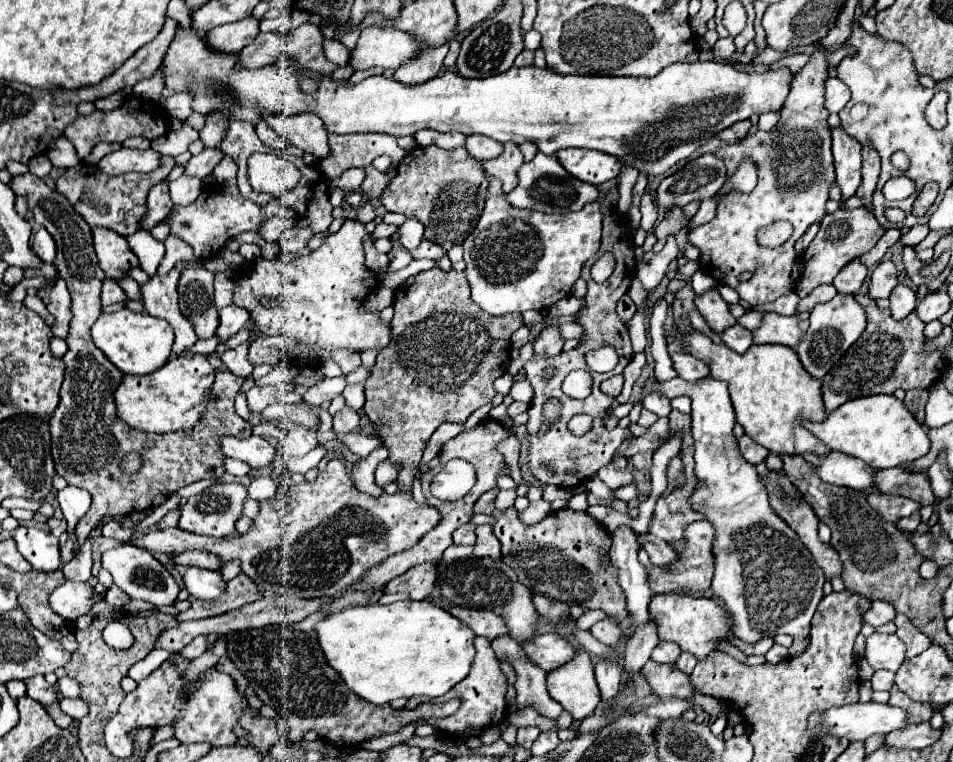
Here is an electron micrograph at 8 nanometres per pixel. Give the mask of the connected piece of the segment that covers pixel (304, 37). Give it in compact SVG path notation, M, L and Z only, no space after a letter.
M302 24L302 26L294 28L286 38L288 54L304 70L318 72L318 74L332 74L334 70L338 70L338 66L332 64L324 56L322 44L324 44L324 36L322 36L320 28L314 26L314 24Z

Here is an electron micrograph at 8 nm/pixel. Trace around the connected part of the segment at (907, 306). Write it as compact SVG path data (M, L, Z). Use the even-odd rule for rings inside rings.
M898 284L890 294L890 312L894 320L906 318L914 308L916 308L916 294L908 286Z

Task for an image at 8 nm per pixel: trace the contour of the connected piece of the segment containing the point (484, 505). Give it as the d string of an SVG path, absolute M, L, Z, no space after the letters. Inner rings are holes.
M498 488L484 492L478 498L474 512L496 516L498 522L492 528L502 544L502 562L506 562L518 574L518 580L526 588L530 588L534 594L550 596L554 600L562 600L568 604L578 604L582 608L598 608L612 620L614 618L622 620L628 616L626 598L622 588L618 586L616 568L604 562L608 558L610 534L604 530L600 522L596 522L586 512L562 508L562 510L550 512L540 524L526 526L518 518L516 508L498 512L494 504L490 504L490 498L496 498L496 494L498 494ZM540 576L550 576L550 580L540 582Z

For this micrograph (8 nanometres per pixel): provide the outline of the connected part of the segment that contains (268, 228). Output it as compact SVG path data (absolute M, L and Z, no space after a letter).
M284 208L284 214L274 216L272 220L268 220L266 226L260 228L260 236L262 236L266 242L276 242L278 236L280 236L286 228L294 226L294 222L296 222L296 214L294 214L292 210L288 210L288 208Z

